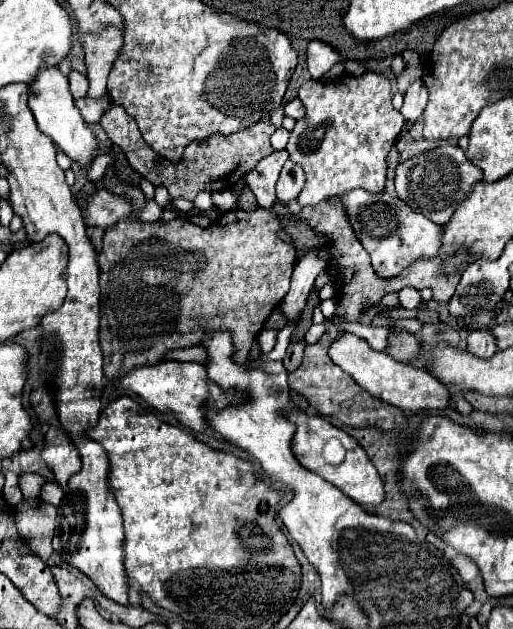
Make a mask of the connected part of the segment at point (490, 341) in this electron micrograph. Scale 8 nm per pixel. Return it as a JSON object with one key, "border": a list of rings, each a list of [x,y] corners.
{"border":[[[476,330],[468,338],[468,350],[480,358],[490,358],[496,352],[496,338],[488,330]]]}

